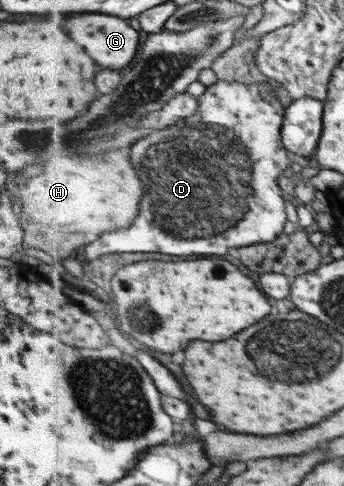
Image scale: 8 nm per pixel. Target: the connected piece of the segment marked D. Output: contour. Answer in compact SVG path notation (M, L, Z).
M218 80L215 84L211 84L205 88L204 93L198 97L199 111L191 118L183 119L177 125L169 125L159 130L151 130L140 140L137 140L129 149L133 149L133 163L143 179L143 183L147 185L147 195L143 197L143 205L141 205L141 213L139 219L135 221L133 227L123 231L123 239L119 239L117 234L105 233L105 237L101 235L94 242L91 242L81 250L65 250L73 266L77 269L84 263L93 263L99 259L101 255L109 255L109 253L169 253L169 255L225 255L229 253L229 249L235 250L247 247L253 244L267 243L275 241L283 234L283 227L290 219L290 213L287 211L284 192L279 188L279 175L291 165L291 158L287 155L287 149L283 143L282 127L286 118L286 108L279 102L279 99L273 93L273 90L265 83L229 83L229 81Z

